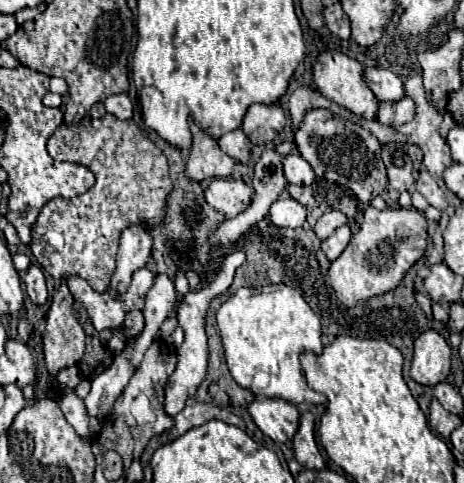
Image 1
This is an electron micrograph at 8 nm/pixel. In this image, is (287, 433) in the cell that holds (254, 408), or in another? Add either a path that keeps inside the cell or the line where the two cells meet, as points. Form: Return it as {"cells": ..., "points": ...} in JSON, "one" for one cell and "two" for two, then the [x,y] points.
{"cells":"one","points":[[274,410],[289,431]]}

